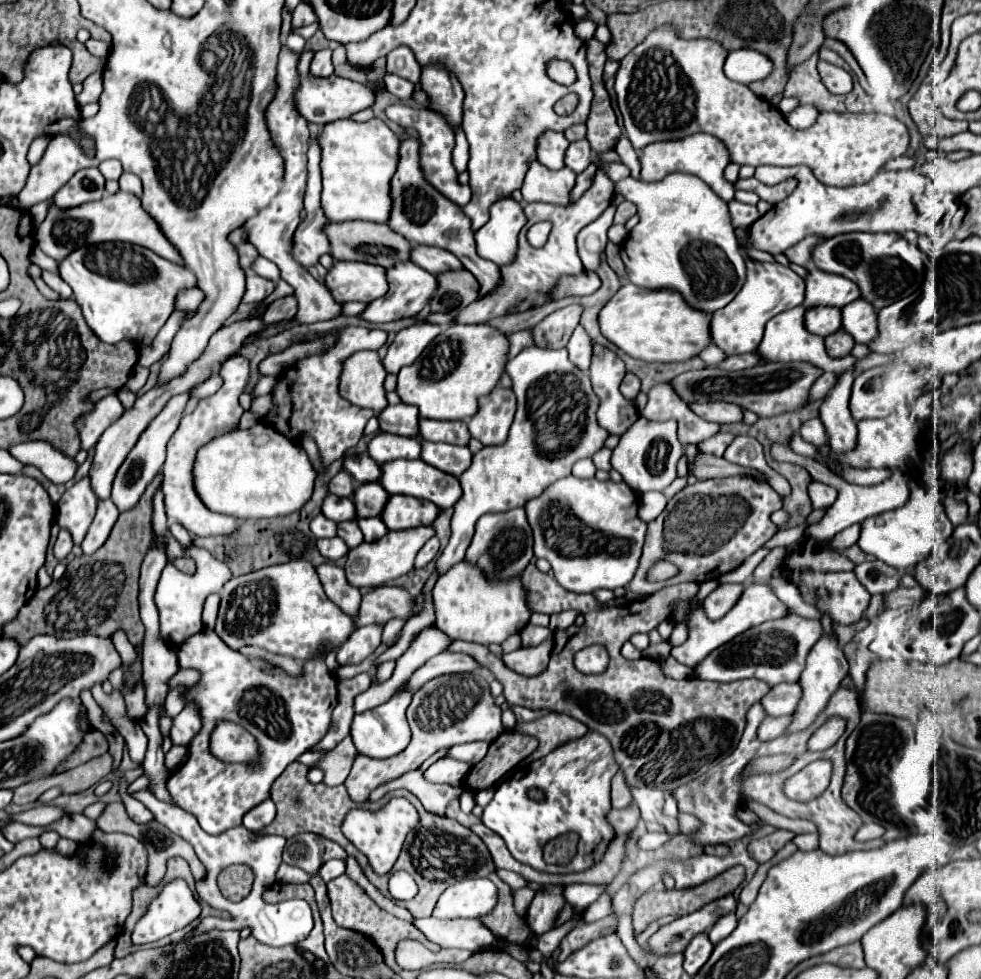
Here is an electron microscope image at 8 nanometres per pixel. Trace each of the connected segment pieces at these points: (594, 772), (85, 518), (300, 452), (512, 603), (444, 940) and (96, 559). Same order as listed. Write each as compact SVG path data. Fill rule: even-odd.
M590 731L582 739L570 741L566 745L558 747L556 751L552 751L550 755L546 755L538 761L532 761L522 771L512 773L496 789L494 799L484 807L482 823L506 841L510 853L514 857L518 857L520 863L526 863L534 869L548 871L548 873L576 873L576 871L590 869L592 865L596 865L604 857L604 853L608 849L608 843L614 837L612 827L606 823L606 813L610 811L610 781L612 781L612 775L616 771L618 771L618 763L614 761L614 753L612 753L612 747L610 747L608 739L604 739L600 733ZM532 787L542 789L546 793L546 799L544 801L528 799L526 791L532 789ZM568 831L578 831L580 833L580 843L578 843L574 859L568 865L546 865L543 857L543 846L550 839L556 839L558 835L568 833Z
M90 477L76 481L56 503L56 521L60 527L68 529L74 537L74 543L82 543L94 513L96 513L98 497L90 487Z
M258 423L246 431L232 431L202 445L194 461L192 479L198 497L210 511L232 515L236 519L262 519L262 517L280 517L298 511L312 495L316 473L310 465L306 451L298 443L288 441L274 427Z
M460 561L440 575L432 589L432 597L436 607L436 627L450 639L480 645L502 643L510 635L520 633L532 615L530 607L526 607L526 589L522 587L520 575L508 581L490 581L482 575L482 569L478 565L470 565L470 561Z
M436 917L412 919L412 925L420 929L426 939L438 943L440 947L460 947L470 951L494 949L498 947L498 939L478 921L478 919L450 919L440 921Z
M162 473L148 485L142 499L130 511L124 511L110 539L94 553L80 555L68 563L66 575L60 581L52 581L46 589L38 589L36 595L18 611L16 619L4 625L4 637L14 637L20 643L30 641L36 635L74 637L92 633L98 637L112 637L116 629L124 629L132 645L140 645L144 639L144 625L138 615L138 577L140 563L154 543L152 535L152 497L162 483Z

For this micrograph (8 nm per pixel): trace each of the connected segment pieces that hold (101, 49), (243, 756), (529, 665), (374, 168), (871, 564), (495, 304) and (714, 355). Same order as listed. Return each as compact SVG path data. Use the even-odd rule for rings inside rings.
M88 39L88 41L86 41L86 49L88 49L92 55L102 57L102 59L106 59L108 53L110 53L110 45L108 45L106 41L98 41L98 39Z
M222 721L212 731L210 739L212 753L222 761L252 761L258 753L258 745L252 735L248 735L242 727L230 721Z
M552 637L538 647L520 647L512 653L502 655L502 661L516 673L532 677L548 667L548 655L552 649Z
M342 119L326 123L318 133L322 151L322 209L328 221L352 221L364 219L374 223L386 223L390 215L390 179L398 165L400 141L396 133L382 121L370 119L356 123Z
M878 559L856 565L854 573L870 595L888 593L900 585L900 573L894 567L878 561Z
M598 169L594 175L594 183L576 203L570 203L566 207L554 207L548 203L526 203L524 213L528 217L528 223L520 231L518 255L510 265L500 267L502 283L500 283L498 291L494 291L486 299L474 301L472 305L468 305L462 311L458 311L456 323L484 323L484 321L500 317L500 315L512 315L512 313L520 313L520 311L528 311L528 309L544 305L550 299L550 289L556 285L558 277L578 275L584 269L582 261L576 253L576 235L584 225L592 223L594 219L598 219L604 213L604 209L610 205L612 197L614 197L614 183L602 169ZM538 221L552 223L550 237L542 249L534 249L526 239L526 231Z
M712 343L710 347L704 347L704 349L698 353L698 357L700 357L706 365L718 365L726 355L724 355L722 349L718 349L718 347Z

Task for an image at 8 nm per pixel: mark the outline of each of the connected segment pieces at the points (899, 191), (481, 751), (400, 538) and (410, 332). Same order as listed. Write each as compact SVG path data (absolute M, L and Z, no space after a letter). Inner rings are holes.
M804 165L798 167L756 167L756 169L782 169L784 179L798 179L800 185L792 195L788 195L782 203L774 205L764 217L760 217L748 231L750 243L756 249L768 251L770 255L784 253L788 247L796 245L800 239L816 233L822 237L834 237L850 231L896 231L904 233L914 227L916 207L912 209L914 193L924 193L928 179L916 171L880 171L862 185L850 187L826 187L820 183L812 171ZM914 211L914 215L912 215Z
M466 743L466 745L454 745L454 747L448 751L448 757L458 759L458 761L464 761L464 763L468 763L468 765L476 765L478 761L484 759L486 749L488 749L488 743Z
M430 525L430 527L414 527L414 531L388 531L378 541L360 543L358 547L354 547L348 553L348 561L346 561L346 567L344 567L348 583L358 587L358 589L362 589L362 587L372 589L372 587L378 587L378 585L386 585L388 581L392 581L400 575L406 575L414 567L416 553L434 535L436 535L436 531Z
M416 323L396 333L392 345L388 347L388 353L384 357L384 367L388 373L398 373L400 367L412 365L418 355L424 351L424 347L440 335L442 327L434 323Z

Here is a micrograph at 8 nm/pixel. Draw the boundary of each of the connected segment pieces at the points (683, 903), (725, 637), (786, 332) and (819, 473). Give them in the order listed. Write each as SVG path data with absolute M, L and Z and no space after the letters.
M736 865L736 867L730 867L728 871L724 871L722 875L698 885L698 887L688 887L684 891L676 891L676 889L670 889L670 891L646 891L642 897L636 899L634 903L634 913L632 913L632 925L634 925L634 935L642 933L648 923L660 919L660 917L666 917L666 915L674 915L674 917L684 917L684 915L690 915L694 911L698 911L702 905L722 897L722 895L728 895L728 893L734 893L734 889L738 885L742 885L744 881L744 867L742 865Z
M752 583L744 589L740 601L718 621L710 621L702 607L694 607L690 609L690 603L684 601L678 605L678 609L672 613L672 619L680 619L684 613L688 613L688 639L680 646L672 647L670 655L674 657L682 665L688 665L688 667L696 667L702 657L706 657L710 651L714 651L716 647L724 645L726 641L734 639L736 635L748 631L750 627L756 627L764 621L770 621L770 619L782 619L786 615L790 615L790 609L772 593L772 589L766 585L766 583Z
M798 305L798 307L790 309L790 311L782 311L782 315L776 315L774 319L770 319L770 323L766 323L762 343L758 345L758 351L754 351L754 353L766 363L774 363L774 361L780 361L780 363L806 361L806 363L814 363L822 371L832 371L832 373L854 371L857 361L857 358L851 355L835 359L826 353L824 339L818 337L818 335L812 335L810 331L806 331L806 327L804 327L804 307L802 305Z
M772 443L770 445L770 455L774 461L786 461L786 463L796 463L796 465L802 465L804 469L810 471L812 479L814 481L820 481L820 483L828 483L832 487L836 487L840 493L838 493L838 499L834 501L834 505L824 513L824 517L816 523L816 525L810 525L808 527L808 537L810 539L816 539L816 541L830 541L838 531L854 525L854 523L860 523L864 521L866 517L872 517L872 515L878 515L882 511L890 511L890 509L898 509L902 507L906 501L908 501L908 473L906 473L906 467L902 467L902 471L892 471L892 475L878 483L878 485L870 485L870 487L862 487L862 485L852 485L852 483L846 483L844 479L836 477L834 473L830 473L826 467L822 467L822 463L818 463L816 459L812 457L802 457L798 453L794 453L788 445L782 445L782 443Z

